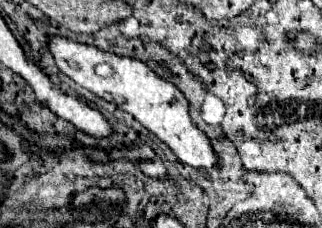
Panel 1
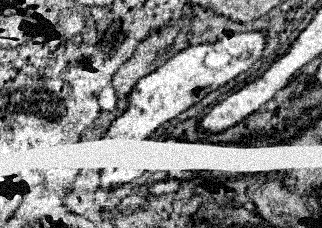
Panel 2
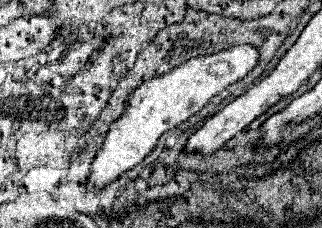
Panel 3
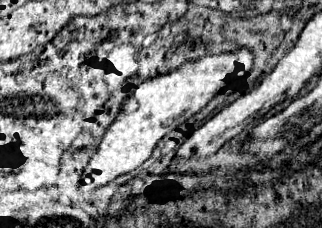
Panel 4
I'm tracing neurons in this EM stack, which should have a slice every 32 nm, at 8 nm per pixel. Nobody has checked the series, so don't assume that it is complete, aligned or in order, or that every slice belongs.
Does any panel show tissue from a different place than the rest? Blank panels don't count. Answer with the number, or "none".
none

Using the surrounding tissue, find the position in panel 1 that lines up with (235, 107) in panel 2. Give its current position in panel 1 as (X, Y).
(85, 117)

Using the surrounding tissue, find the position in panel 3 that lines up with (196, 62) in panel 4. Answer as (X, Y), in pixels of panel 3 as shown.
(193, 64)

